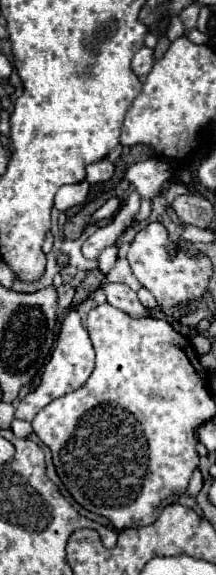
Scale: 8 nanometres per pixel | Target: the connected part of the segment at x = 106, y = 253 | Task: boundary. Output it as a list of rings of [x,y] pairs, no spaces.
[[[109,246],[109,248],[105,248],[105,250],[101,252],[101,256],[97,258],[97,264],[99,264],[97,268],[107,276],[109,270],[113,268],[115,260],[117,260],[117,246]]]

